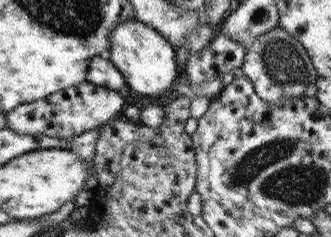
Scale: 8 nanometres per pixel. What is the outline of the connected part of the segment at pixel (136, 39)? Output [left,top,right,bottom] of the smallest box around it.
[106,19,176,97]

